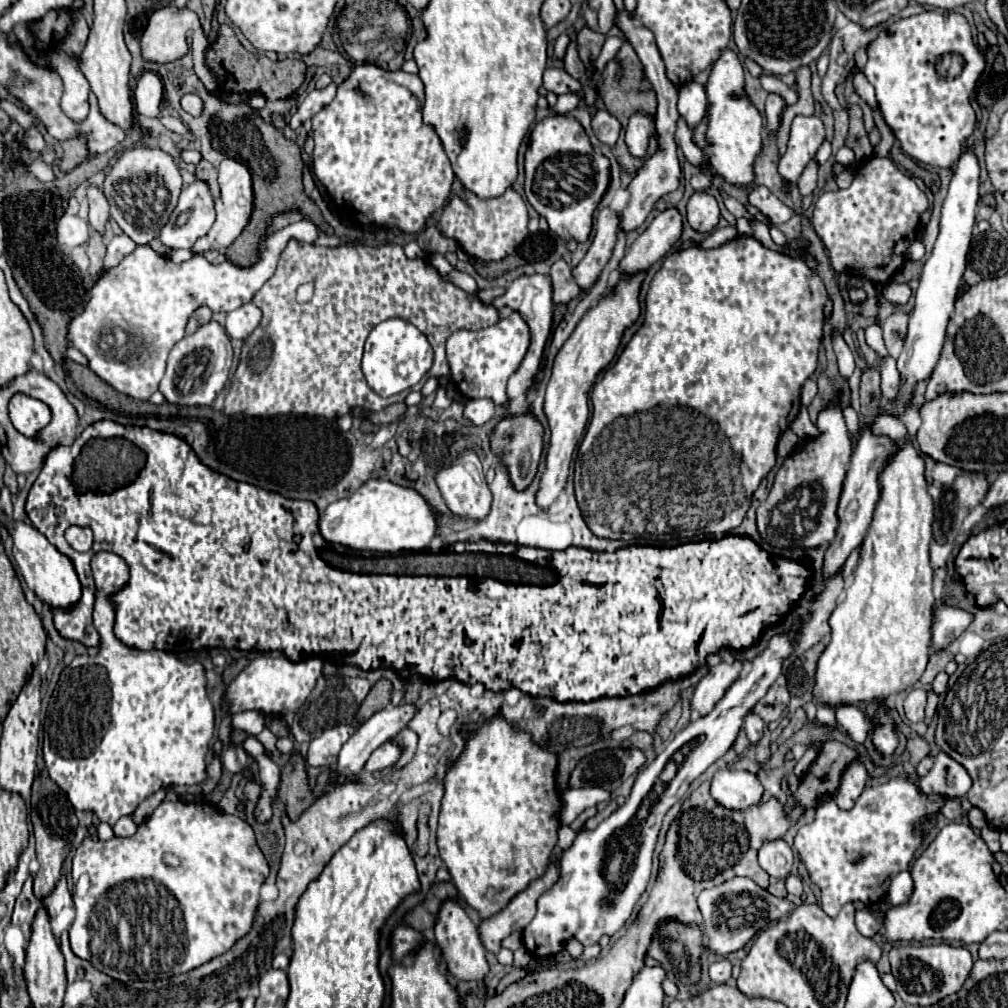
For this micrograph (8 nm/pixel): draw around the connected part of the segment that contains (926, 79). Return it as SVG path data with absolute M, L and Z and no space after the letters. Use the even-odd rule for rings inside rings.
M924 10L922 14L896 20L888 28L888 34L882 30L878 38L870 42L864 74L874 84L882 116L892 128L896 140L900 140L902 150L916 162L936 168L952 168L962 156L964 140L976 130L976 112L972 110L970 96L980 74L984 72L984 66L984 58L978 52L970 26L962 14Z

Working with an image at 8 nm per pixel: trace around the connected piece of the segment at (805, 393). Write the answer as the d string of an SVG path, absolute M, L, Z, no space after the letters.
M806 380L804 386L802 386L802 404L808 406L808 404L812 402L812 398L816 396L816 392L818 392L816 382L814 382L814 380Z

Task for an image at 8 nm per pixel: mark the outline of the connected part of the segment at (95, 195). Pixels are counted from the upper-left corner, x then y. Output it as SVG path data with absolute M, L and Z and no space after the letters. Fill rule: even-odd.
M88 186L88 208L90 208L90 226L96 230L96 232L104 232L104 226L110 218L110 210L108 210L108 200L104 196L104 192L98 188L98 186Z

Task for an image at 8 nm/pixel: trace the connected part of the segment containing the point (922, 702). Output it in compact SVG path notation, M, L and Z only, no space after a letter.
M914 688L906 702L904 702L904 710L906 710L906 718L910 722L920 722L924 720L924 708L926 708L926 690L924 688Z

